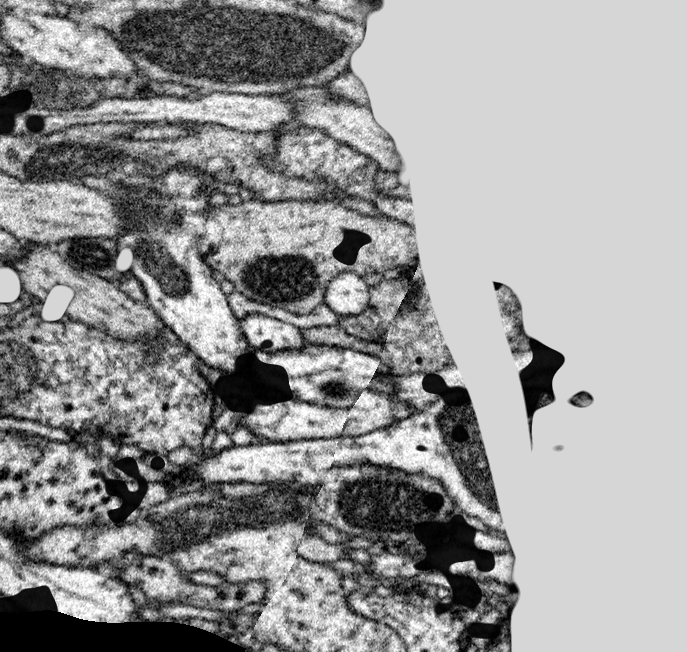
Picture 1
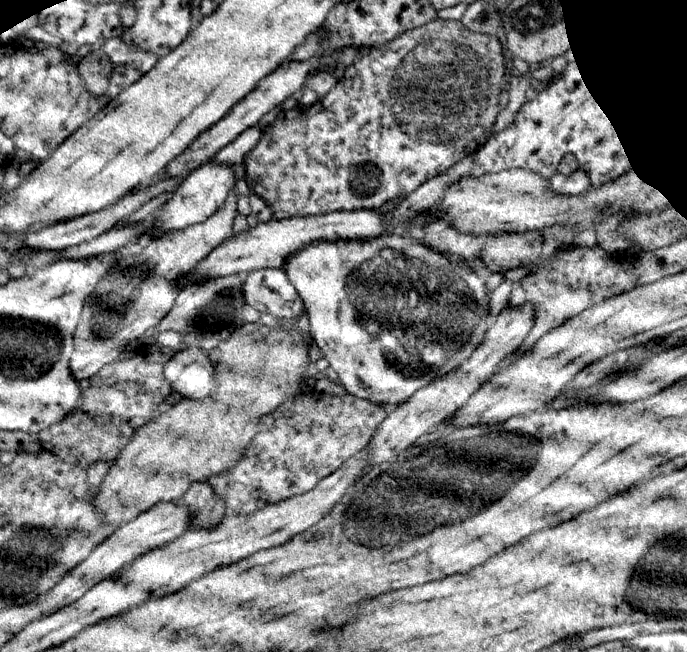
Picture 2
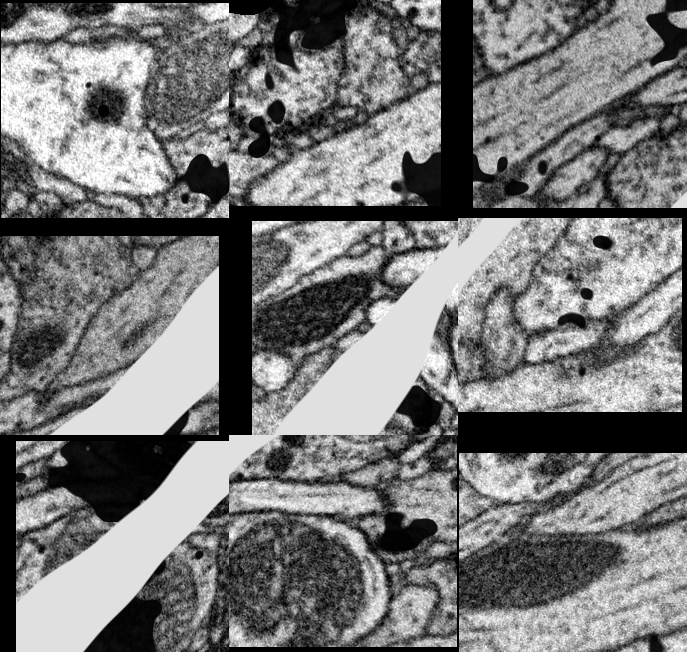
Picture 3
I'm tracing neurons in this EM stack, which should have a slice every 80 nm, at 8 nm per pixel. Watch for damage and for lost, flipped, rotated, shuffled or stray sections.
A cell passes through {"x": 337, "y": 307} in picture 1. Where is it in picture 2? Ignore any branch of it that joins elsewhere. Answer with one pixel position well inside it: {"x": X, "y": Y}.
{"x": 189, "y": 374}

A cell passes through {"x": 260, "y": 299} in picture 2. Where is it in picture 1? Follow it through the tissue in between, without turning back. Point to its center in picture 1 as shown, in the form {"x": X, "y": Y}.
{"x": 263, "y": 332}

